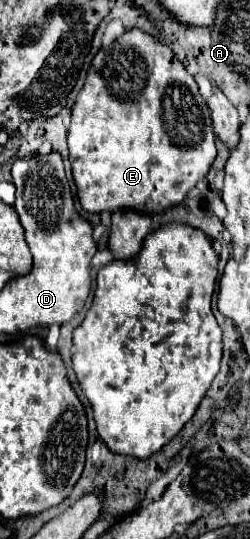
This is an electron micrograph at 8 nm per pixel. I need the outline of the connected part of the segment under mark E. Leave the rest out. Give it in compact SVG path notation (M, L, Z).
M139 28L125 30L109 48L95 54L85 86L75 100L67 144L77 196L87 212L135 208L137 212L157 214L183 202L187 192L207 176L217 156L209 106L201 98L195 78L185 72L169 44Z

